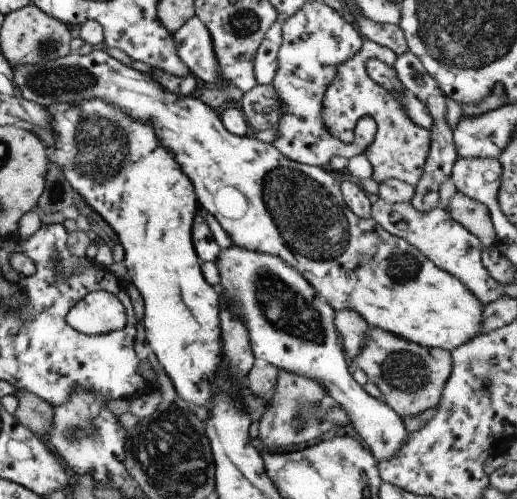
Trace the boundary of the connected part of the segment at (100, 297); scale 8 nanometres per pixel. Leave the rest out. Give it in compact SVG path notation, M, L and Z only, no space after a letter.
M88 292L65 314L65 321L78 333L104 335L119 330L126 323L123 302L111 292Z

